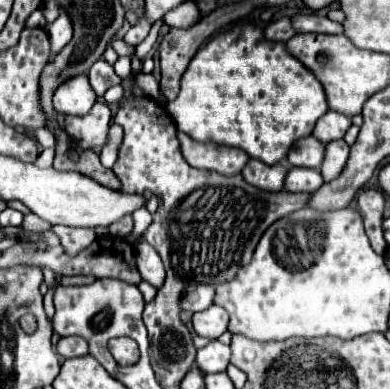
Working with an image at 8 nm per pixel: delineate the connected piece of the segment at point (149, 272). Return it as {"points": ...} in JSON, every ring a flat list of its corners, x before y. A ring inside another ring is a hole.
{"points":[[140,240,136,244,136,258,138,258,138,270,142,278,158,290,160,284,164,284,164,266,156,250,146,240]]}

